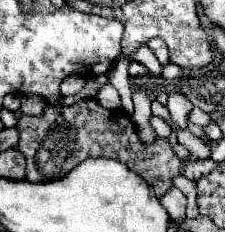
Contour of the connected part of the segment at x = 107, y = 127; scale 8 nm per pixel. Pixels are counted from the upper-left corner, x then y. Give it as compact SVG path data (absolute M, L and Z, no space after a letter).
M94 98L80 100L72 106L54 108L46 106L40 116L20 116L18 120L20 142L18 148L26 158L28 182L50 182L66 176L86 158L112 158L126 164L134 174L142 176L162 198L172 188L172 178L180 174L182 160L172 152L166 138L158 138L154 144L144 146L138 138L136 126L122 110L104 110Z

